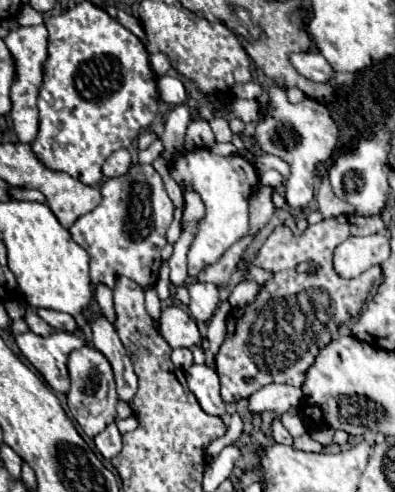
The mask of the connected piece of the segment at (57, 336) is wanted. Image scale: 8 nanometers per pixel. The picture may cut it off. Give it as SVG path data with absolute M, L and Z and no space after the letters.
M32 331L16 335L22 355L44 375L48 385L58 393L68 393L68 355L86 345L80 335L56 331L50 337L34 335Z

